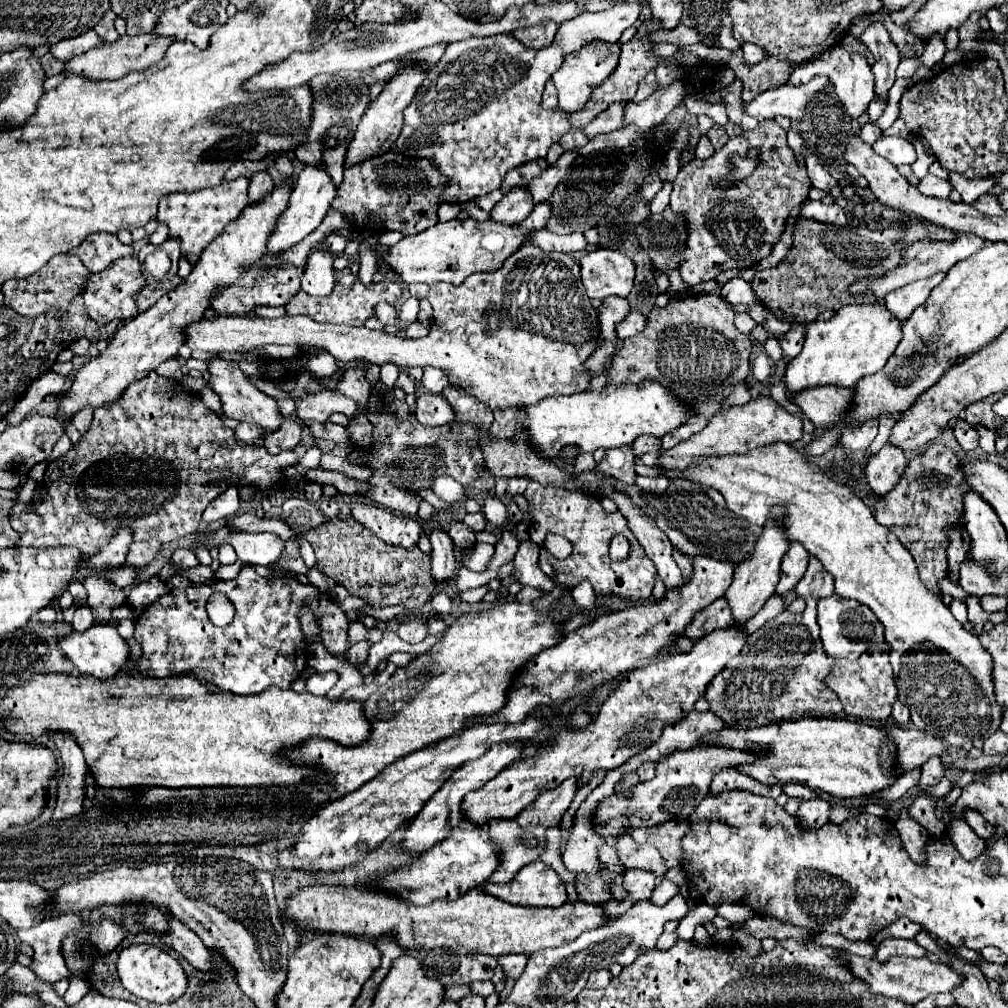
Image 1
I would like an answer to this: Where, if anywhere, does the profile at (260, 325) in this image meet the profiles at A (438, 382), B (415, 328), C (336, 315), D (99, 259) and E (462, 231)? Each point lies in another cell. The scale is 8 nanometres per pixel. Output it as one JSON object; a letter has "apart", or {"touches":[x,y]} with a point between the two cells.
{"A":{"touches":[442,369]},"B":{"touches":[417,337]},"C":{"touches":[323,322]},"D":"apart","E":{"touches":[480,271]}}

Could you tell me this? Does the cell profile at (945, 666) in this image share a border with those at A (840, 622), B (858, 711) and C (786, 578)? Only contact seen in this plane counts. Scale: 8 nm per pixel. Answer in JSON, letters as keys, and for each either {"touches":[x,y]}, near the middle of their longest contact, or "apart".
{"A":{"touches":[869,608]},"B":{"touches":[892,670]},"C":{"touches":[803,546]}}

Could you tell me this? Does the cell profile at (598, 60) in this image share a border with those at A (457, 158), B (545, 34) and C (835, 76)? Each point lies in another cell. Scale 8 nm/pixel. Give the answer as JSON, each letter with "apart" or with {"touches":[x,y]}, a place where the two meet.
{"A":{"touches":[578,50]},"B":"apart","C":"apart"}

